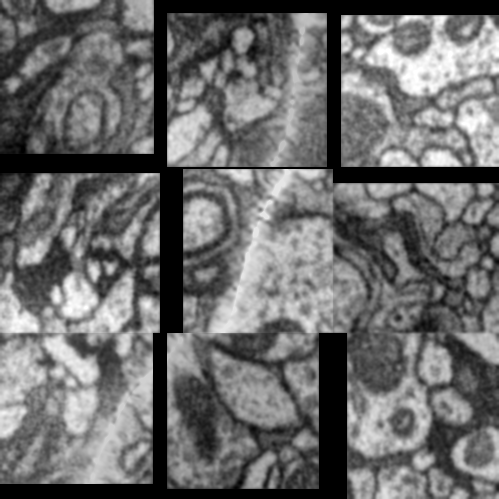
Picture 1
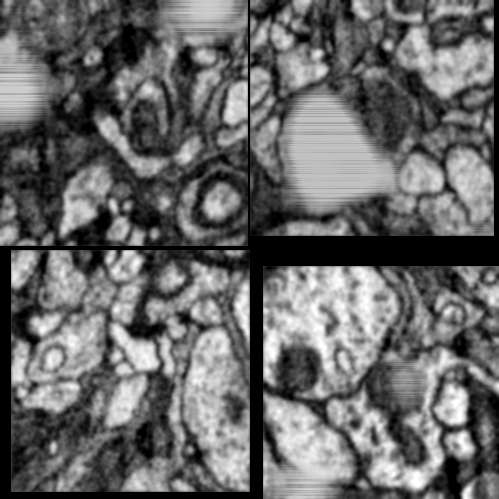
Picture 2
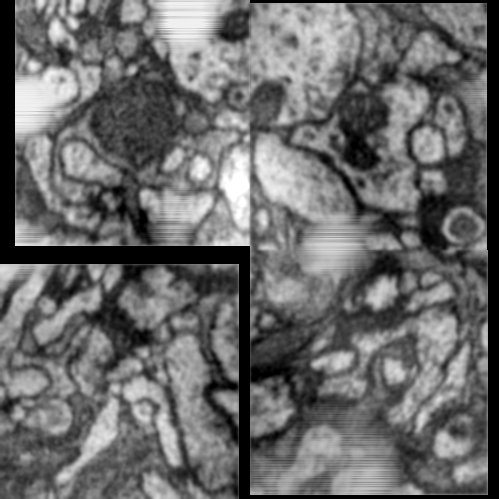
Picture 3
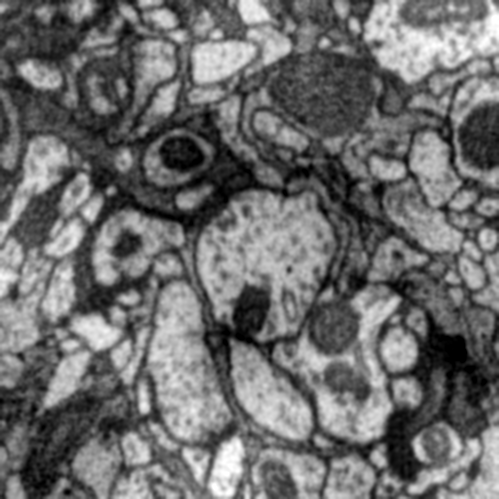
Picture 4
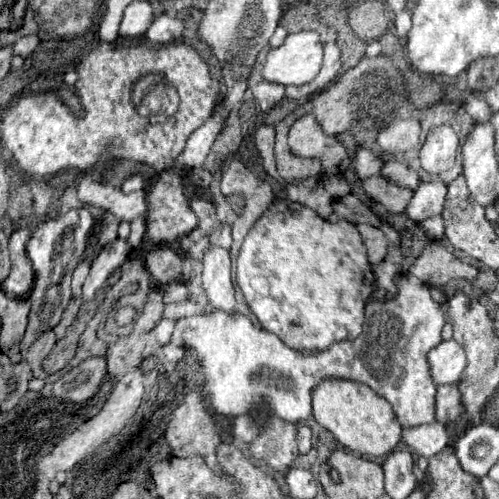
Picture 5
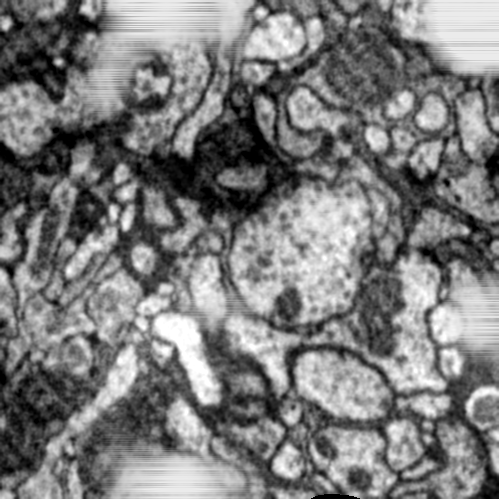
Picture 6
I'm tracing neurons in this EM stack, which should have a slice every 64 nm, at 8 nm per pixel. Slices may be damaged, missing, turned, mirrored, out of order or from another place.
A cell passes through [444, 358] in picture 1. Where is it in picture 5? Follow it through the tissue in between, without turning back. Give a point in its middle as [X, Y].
[447, 363]

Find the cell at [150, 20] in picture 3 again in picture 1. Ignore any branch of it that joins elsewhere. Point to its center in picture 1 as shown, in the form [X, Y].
[345, 42]

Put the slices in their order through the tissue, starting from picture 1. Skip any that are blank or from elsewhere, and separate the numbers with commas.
1, 2, 4, 3, 6, 5

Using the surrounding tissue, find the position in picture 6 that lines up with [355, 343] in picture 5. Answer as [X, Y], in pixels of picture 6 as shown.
[348, 315]

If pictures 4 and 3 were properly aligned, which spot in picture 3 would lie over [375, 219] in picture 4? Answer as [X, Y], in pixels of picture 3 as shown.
[411, 15]

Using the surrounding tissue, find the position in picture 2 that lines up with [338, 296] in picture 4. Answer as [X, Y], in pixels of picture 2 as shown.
[396, 352]

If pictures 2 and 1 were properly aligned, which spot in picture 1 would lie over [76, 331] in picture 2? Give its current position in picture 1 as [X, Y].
[20, 351]

